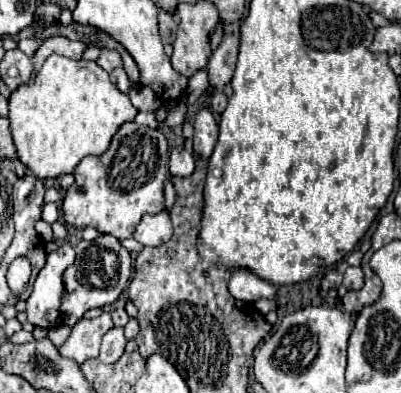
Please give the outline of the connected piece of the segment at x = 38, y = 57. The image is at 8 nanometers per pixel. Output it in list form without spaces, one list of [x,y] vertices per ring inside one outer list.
[[[51,36],[47,40],[43,40],[43,44],[39,46],[39,50],[33,56],[33,66],[35,70],[39,70],[43,66],[43,62],[51,56],[51,54],[61,54],[67,58],[81,58],[81,54],[87,50],[87,46],[79,40],[69,40],[65,36]]]

